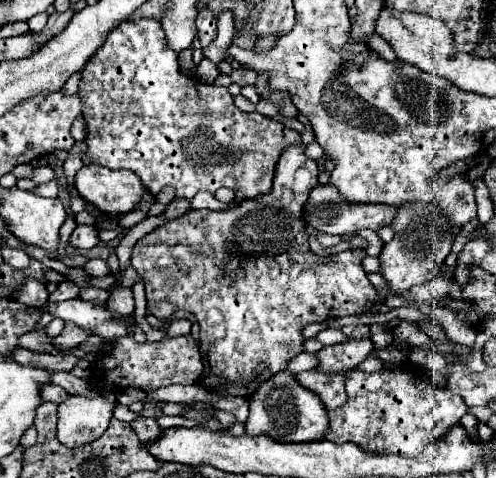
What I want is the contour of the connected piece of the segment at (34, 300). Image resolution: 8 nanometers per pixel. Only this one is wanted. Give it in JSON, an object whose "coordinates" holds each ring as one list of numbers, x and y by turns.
{"coordinates":[[26,279,22,287,22,295,18,295,18,301,28,307,40,307,40,303,48,301,48,291,44,283,38,283,36,279]]}

